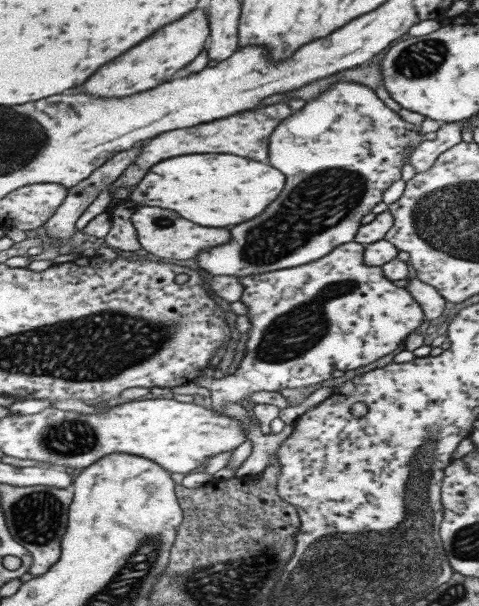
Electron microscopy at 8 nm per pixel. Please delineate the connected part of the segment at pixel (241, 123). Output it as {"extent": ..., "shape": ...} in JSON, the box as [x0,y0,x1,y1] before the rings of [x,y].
{"extent":[75,103,292,230],"shape":[[[287,103],[259,105],[254,109],[240,111],[224,118],[202,122],[198,126],[192,126],[190,130],[168,131],[153,136],[147,143],[142,142],[143,145],[136,158],[133,158],[133,161],[122,171],[122,174],[96,195],[90,206],[76,219],[75,228],[81,230],[94,216],[105,212],[106,206],[112,199],[110,191],[112,188],[118,188],[118,186],[133,188],[152,165],[164,160],[164,158],[172,158],[172,156],[180,156],[180,154],[204,154],[204,152],[218,152],[220,154],[222,152],[222,154],[236,154],[236,156],[252,158],[256,162],[264,160],[270,132],[274,130],[277,122],[284,120],[291,112],[292,110]]]}

